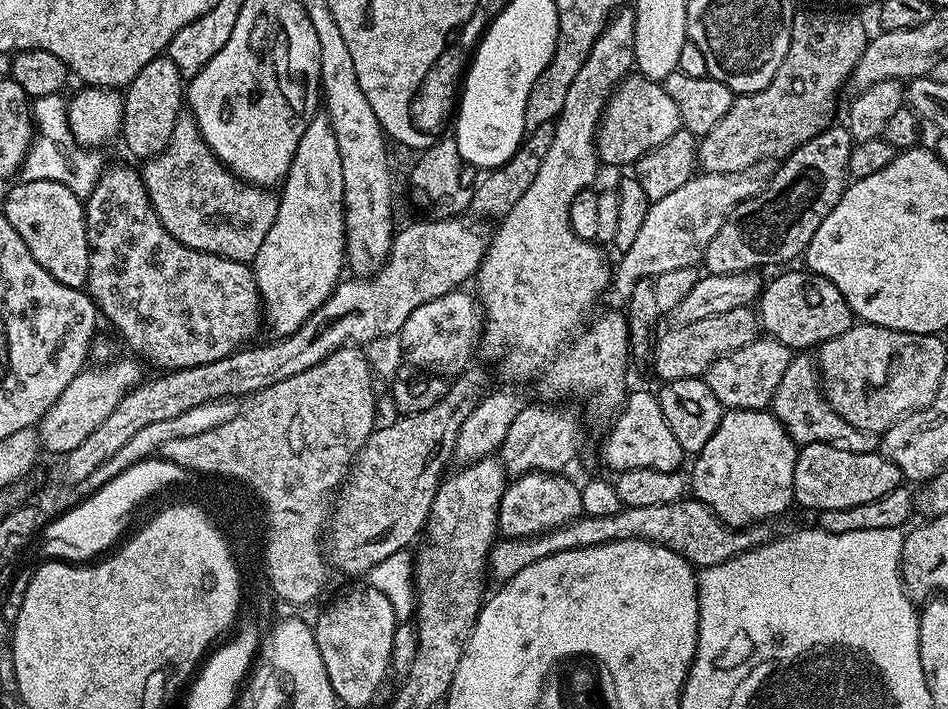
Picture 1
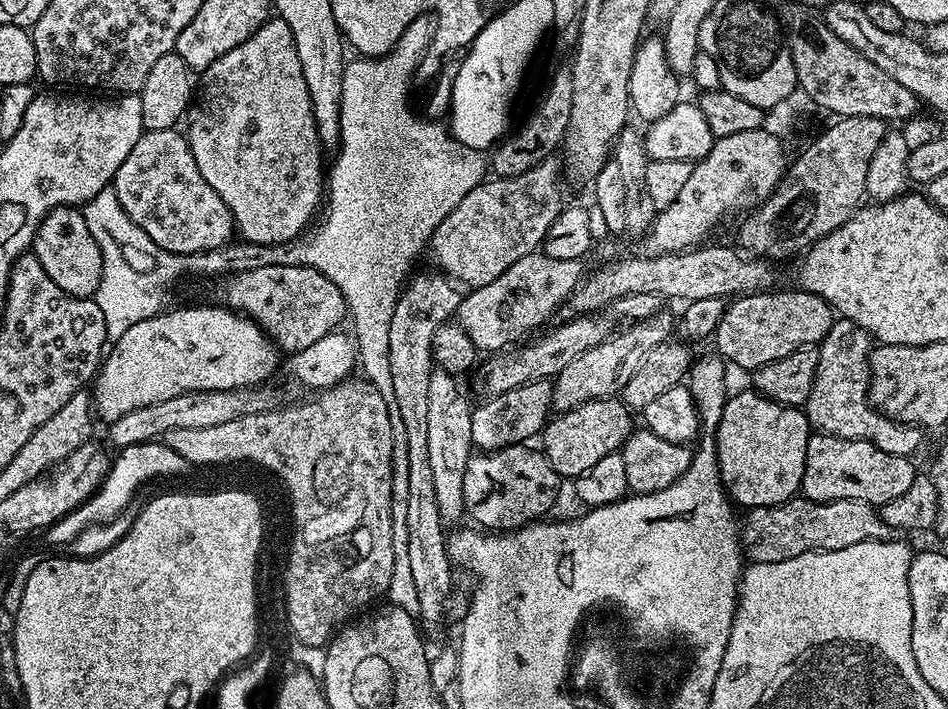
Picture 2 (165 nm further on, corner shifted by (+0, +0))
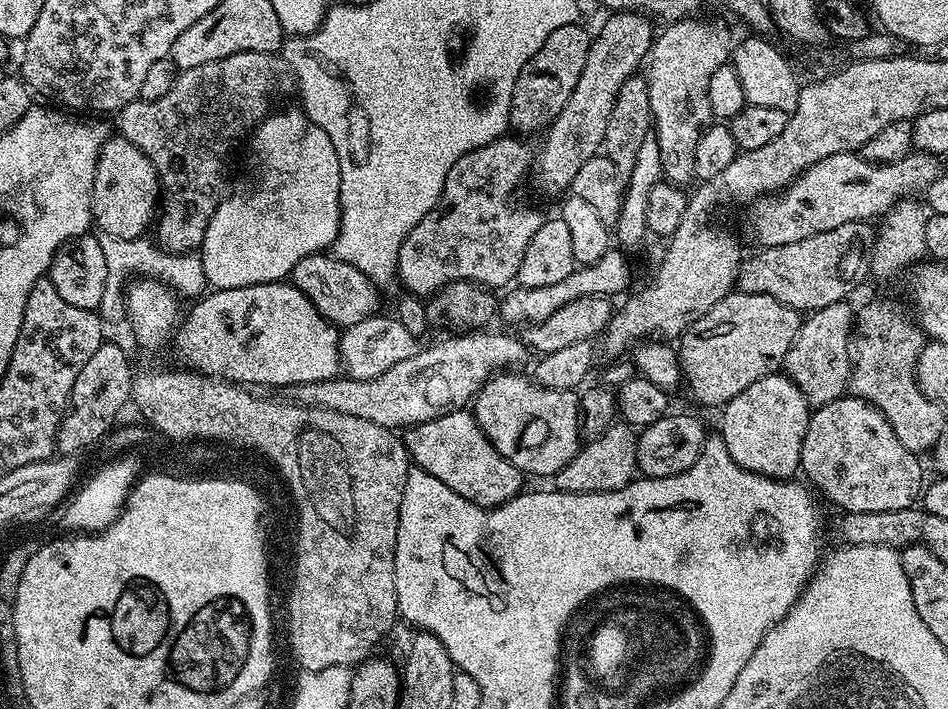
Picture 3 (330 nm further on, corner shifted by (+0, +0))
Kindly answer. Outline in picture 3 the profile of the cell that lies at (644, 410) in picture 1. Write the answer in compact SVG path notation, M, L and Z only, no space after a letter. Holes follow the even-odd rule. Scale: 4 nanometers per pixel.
M497 374L480 387L480 392L474 401L474 415L478 426L486 434L486 438L494 446L494 450L498 450L498 454L502 454L502 458L506 458L506 462L514 465L519 472L532 476L548 476L548 478L555 477L558 470L562 470L562 466L566 466L566 462L570 462L570 458L574 458L574 454L578 454L578 450L582 446L580 438L580 427L578 426L578 418L580 417L580 398L575 391L566 388L543 388L541 384L537 384L535 380L529 378L527 375L516 376L520 374Z

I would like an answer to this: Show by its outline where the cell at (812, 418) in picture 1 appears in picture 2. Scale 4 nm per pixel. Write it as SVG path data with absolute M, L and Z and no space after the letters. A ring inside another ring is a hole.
M843 318L833 319L830 330L820 341L820 361L814 386L802 411L817 433L847 440L861 440L886 450L886 454L915 457L925 433L915 424L903 424L882 415L868 398L868 358L874 347L873 337L862 326Z

